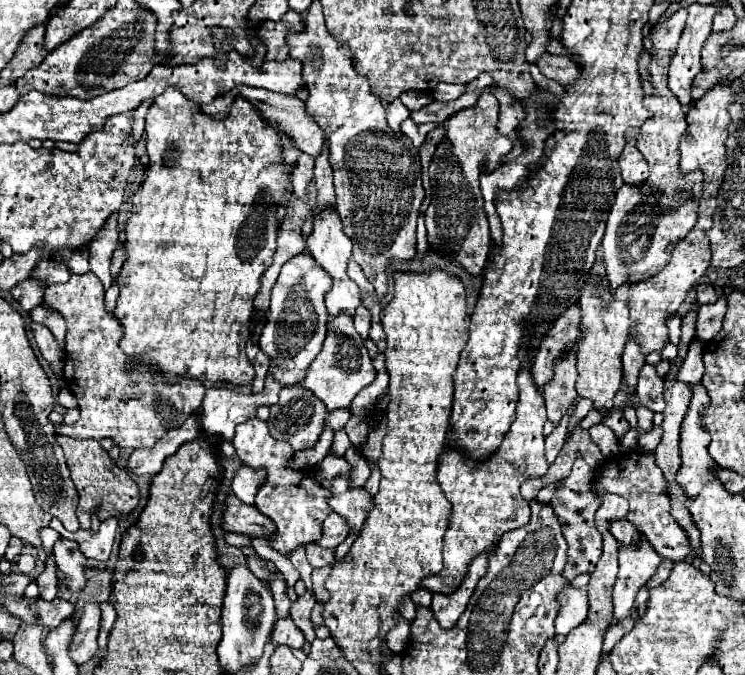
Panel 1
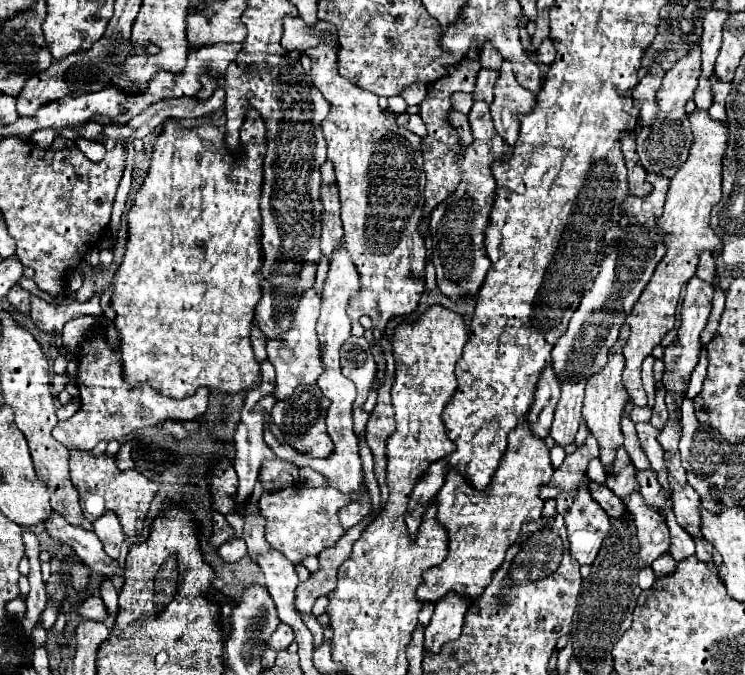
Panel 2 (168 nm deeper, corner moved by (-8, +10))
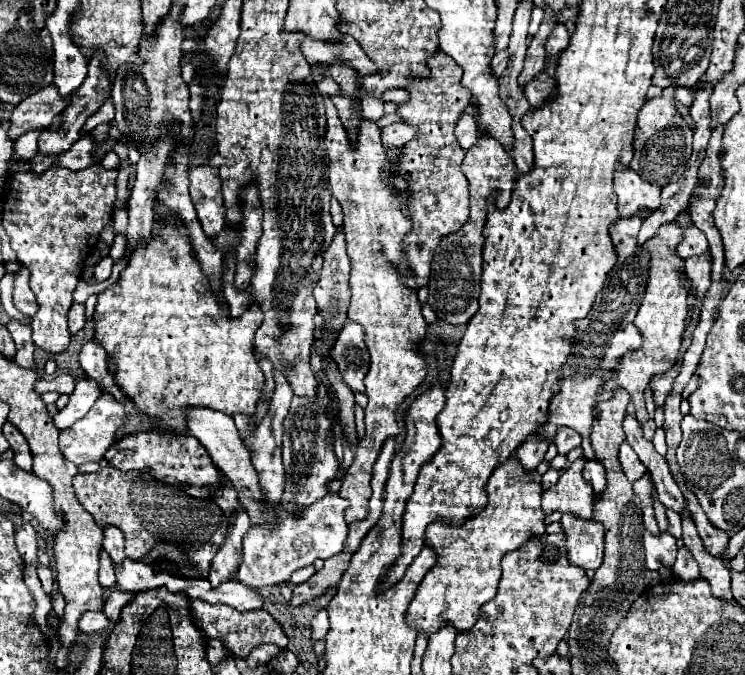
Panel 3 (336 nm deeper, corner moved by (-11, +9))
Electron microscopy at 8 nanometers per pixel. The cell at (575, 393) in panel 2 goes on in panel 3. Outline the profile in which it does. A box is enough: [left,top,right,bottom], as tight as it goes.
[554,429,582,455]

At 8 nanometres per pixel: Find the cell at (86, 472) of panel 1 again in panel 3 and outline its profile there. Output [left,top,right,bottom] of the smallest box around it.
[74,465,228,577]

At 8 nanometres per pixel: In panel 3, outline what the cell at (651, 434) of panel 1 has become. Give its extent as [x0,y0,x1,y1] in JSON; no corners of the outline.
[666,509,682,539]

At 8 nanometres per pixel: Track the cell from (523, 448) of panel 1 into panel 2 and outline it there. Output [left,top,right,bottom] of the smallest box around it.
[417,420,553,602]

